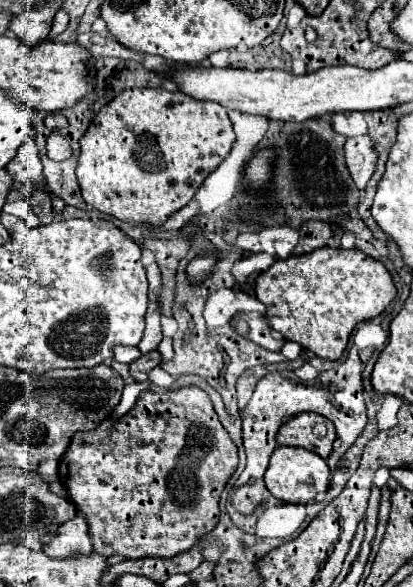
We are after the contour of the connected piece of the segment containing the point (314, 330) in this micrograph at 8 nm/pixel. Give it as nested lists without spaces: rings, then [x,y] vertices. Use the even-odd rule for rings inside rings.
[[[322,247],[306,255],[278,259],[266,273],[262,273],[256,279],[256,297],[266,305],[266,319],[270,327],[282,333],[286,341],[294,341],[328,361],[338,361],[348,345],[352,329],[358,323],[380,315],[394,299],[394,295],[396,287],[386,267],[358,249],[346,251],[346,249]]]

